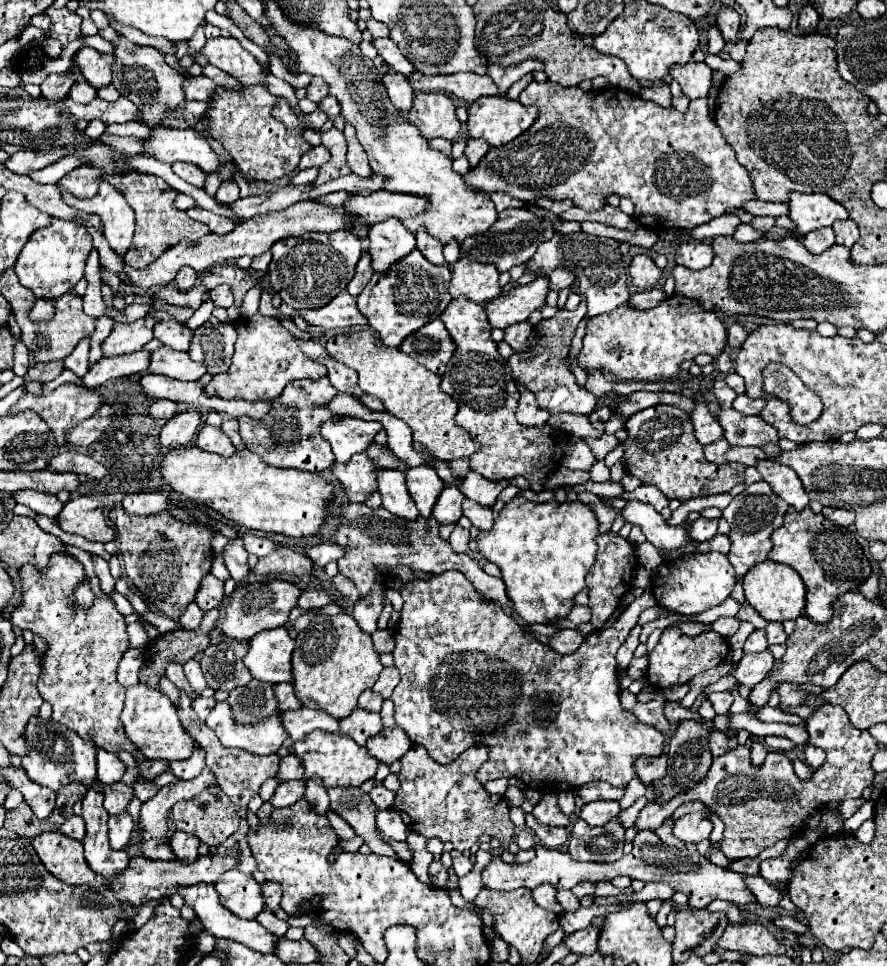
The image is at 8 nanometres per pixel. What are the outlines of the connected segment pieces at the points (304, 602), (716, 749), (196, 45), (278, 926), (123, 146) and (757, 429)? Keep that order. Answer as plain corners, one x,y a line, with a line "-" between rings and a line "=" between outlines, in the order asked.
302,592
300,598
298,598
298,606
302,610
310,610
310,608
318,608
318,606
324,606
324,604
330,604
330,596
326,596
324,592
=
714,730
714,732
710,734
710,752
712,752
712,756
718,758
718,756
726,754
728,750
730,750
730,748
728,748
728,736
726,736
724,732
=
206,22
200,26
200,30
196,30
196,32
194,32
194,36
192,36
192,40
190,40
190,54
192,54
192,56
194,56
198,50
202,50
202,48
204,48
204,44
206,44
204,26
206,26
=
262,910
262,912
256,916
256,920
258,920
258,922
260,922
268,932
272,932
272,934
278,936
278,938
286,936
286,932
288,932
288,928
290,928
288,922
276,918
276,914
270,912
270,910
=
100,136
102,142
114,146
116,150
122,150
122,152
128,152
128,154
138,154
140,152
140,144
134,136
128,136
128,138
110,138
110,136
=
716,410
718,422
724,428
724,438
732,446
766,446
780,440
776,428
766,424
760,416
746,416
732,410

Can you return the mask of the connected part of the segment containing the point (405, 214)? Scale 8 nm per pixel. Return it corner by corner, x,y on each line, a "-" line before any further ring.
378,190
370,196
354,196
350,202
344,204
348,214
358,214
368,220
368,224
376,224
388,218
412,218
420,216
424,208
428,208
428,200
424,196
408,196
396,194
388,190

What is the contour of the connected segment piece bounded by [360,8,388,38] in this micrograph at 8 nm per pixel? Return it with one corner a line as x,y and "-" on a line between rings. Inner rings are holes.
360,8
360,18
366,20
368,30
370,30
370,34
372,34
374,38
386,38
386,36
388,36
388,26
382,24
382,22
376,22
376,20
370,16
370,10
362,10
362,8

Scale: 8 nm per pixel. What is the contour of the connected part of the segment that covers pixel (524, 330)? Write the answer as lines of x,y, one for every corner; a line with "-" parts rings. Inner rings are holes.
528,322
512,324
504,330
504,342
512,346
512,350
524,350
526,348
526,338
532,332
532,326

